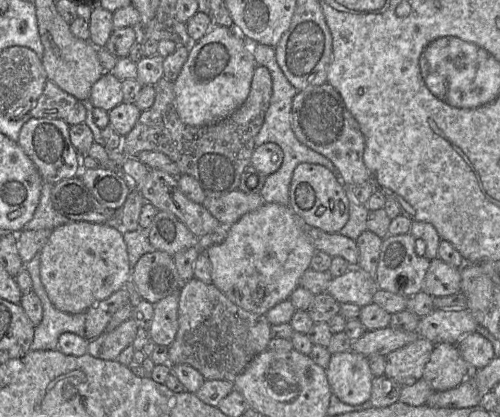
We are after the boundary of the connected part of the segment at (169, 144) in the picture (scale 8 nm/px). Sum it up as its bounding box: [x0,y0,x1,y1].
[122,66,272,199]

